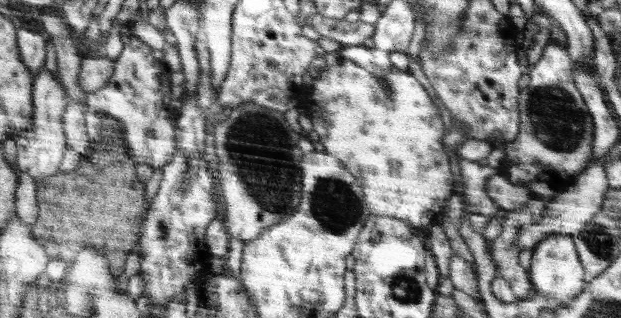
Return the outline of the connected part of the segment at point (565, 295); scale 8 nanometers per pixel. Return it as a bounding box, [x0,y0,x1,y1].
[529,235,585,302]

